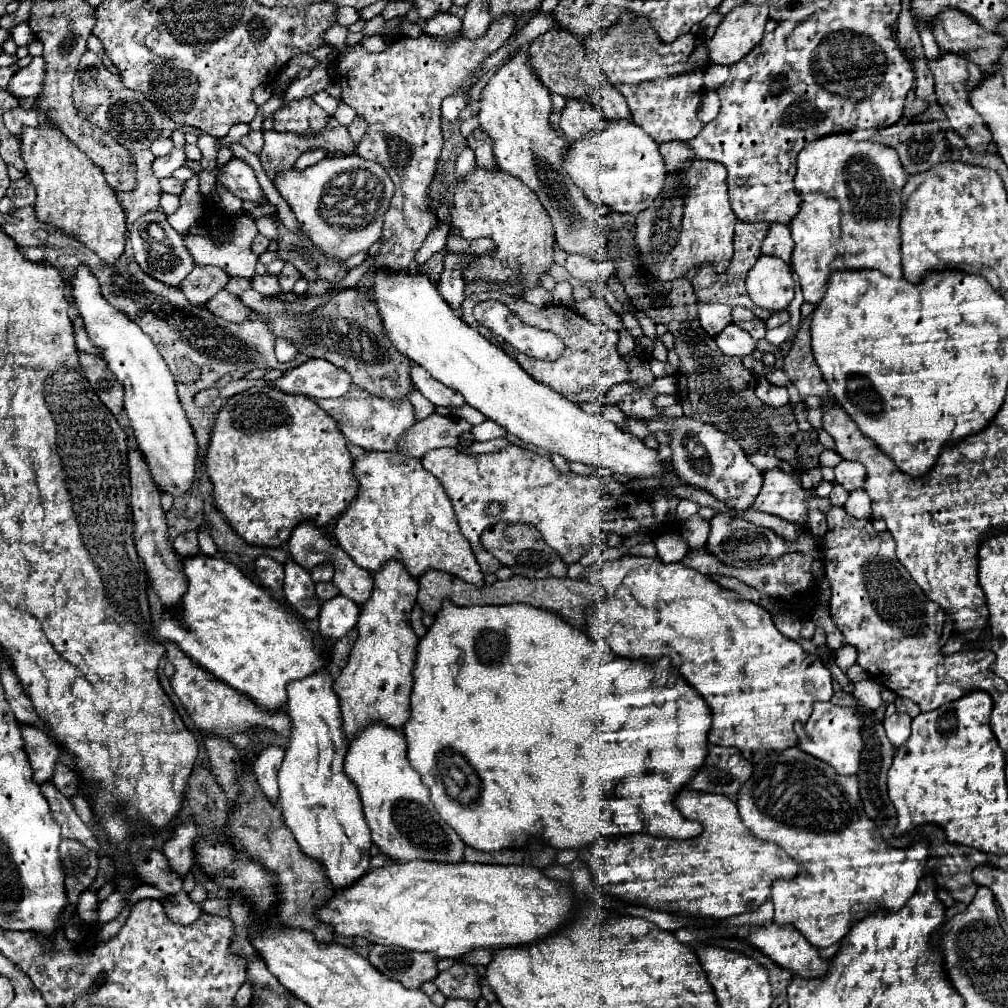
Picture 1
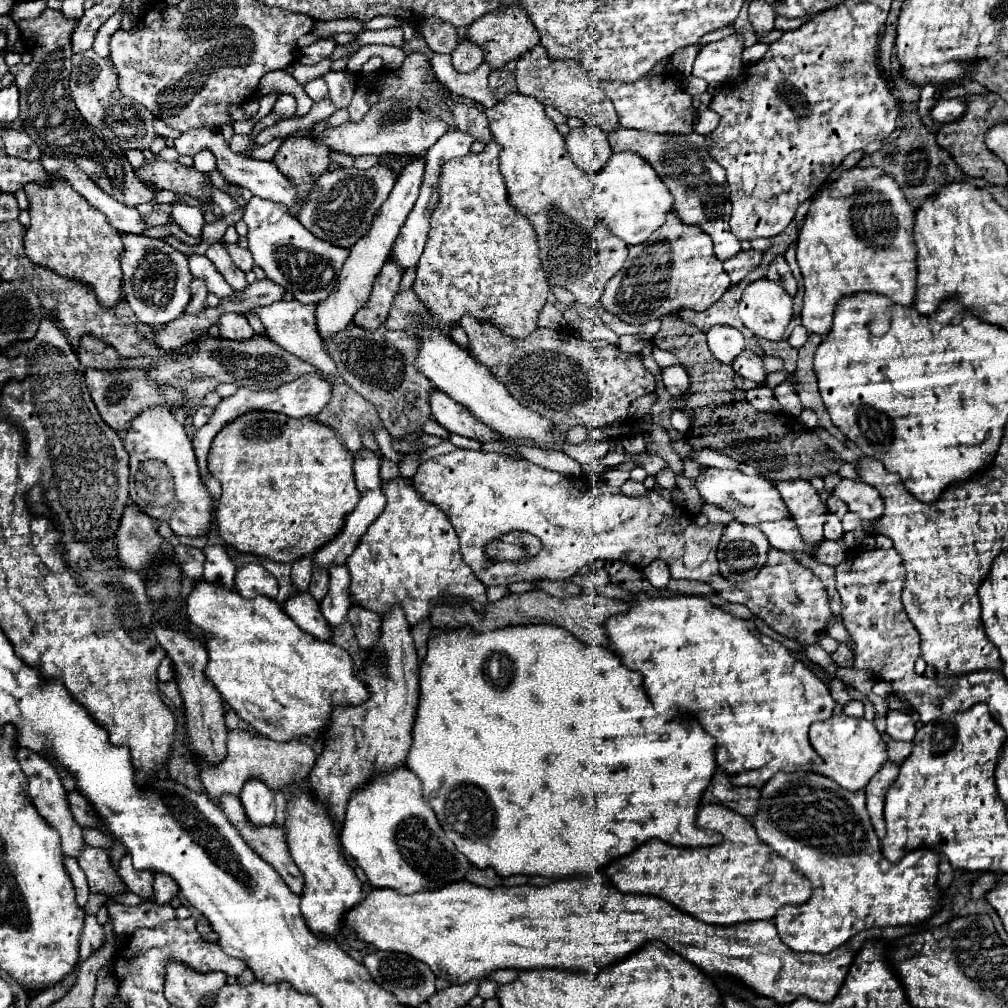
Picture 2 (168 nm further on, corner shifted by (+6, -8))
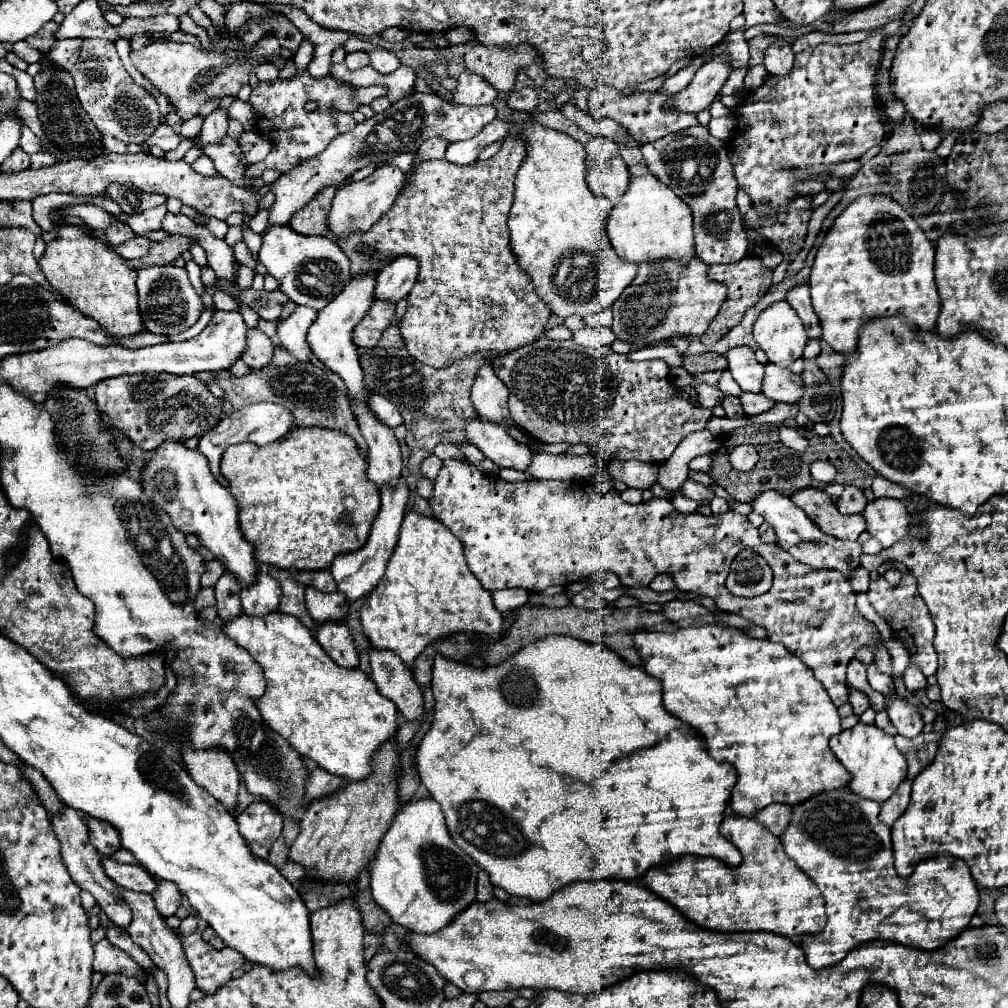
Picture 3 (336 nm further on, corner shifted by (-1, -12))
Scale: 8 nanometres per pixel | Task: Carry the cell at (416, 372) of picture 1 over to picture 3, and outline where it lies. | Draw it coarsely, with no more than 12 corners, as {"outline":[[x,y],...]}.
{"outline":[[475,416],[465,436],[501,468],[523,472],[533,454],[507,428]]}

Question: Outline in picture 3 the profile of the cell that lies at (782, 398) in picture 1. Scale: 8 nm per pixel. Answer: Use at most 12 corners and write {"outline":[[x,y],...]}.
{"outline":[[741,392],[743,412],[757,416],[773,408],[773,400],[767,400],[761,392]]}

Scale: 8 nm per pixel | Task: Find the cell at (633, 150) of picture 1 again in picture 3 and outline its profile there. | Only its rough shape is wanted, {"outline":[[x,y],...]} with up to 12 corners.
{"outline":[[653,174],[609,214],[629,262],[695,254],[693,214]]}

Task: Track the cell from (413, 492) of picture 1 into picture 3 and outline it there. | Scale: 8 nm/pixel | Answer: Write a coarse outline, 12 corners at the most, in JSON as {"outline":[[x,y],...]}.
{"outline":[[407,510],[361,608],[413,668],[431,642],[503,614],[437,518]]}

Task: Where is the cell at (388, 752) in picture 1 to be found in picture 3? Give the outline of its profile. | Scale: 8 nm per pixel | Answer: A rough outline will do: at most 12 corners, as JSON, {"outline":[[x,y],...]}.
{"outline":[[411,798],[367,862],[373,900],[413,932],[475,900],[477,864],[441,806]]}

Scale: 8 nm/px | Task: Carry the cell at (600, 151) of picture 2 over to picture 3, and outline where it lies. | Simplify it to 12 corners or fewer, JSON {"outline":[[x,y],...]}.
{"outline":[[619,156],[587,166],[595,194],[617,204],[629,184]]}

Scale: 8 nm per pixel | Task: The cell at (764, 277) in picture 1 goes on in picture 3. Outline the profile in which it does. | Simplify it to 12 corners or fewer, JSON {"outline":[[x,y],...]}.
{"outline":[[779,300],[759,312],[753,336],[769,362],[789,366],[809,340]]}

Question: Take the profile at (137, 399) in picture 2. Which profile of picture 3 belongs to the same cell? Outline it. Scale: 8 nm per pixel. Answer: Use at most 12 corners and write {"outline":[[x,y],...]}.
{"outline":[[193,376],[101,380],[99,410],[149,452],[203,436],[223,402]]}

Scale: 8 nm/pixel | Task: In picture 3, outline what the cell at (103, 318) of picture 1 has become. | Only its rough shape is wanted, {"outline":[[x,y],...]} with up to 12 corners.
{"outline":[[165,440],[141,468],[147,498],[241,586],[257,574],[237,502],[199,450]]}

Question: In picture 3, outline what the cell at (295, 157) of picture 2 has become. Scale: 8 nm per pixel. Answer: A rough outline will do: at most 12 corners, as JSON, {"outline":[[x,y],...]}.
{"outline":[[323,188],[291,218],[299,234],[325,236],[337,188]]}

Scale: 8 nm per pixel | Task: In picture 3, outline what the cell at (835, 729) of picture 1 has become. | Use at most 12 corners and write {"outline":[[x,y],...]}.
{"outline":[[857,722],[829,748],[851,792],[879,804],[907,776],[893,736]]}

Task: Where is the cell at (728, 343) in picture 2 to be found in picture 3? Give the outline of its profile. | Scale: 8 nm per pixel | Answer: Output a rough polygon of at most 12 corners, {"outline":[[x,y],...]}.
{"outline":[[753,348],[727,352],[729,372],[747,392],[761,392],[763,364]]}

